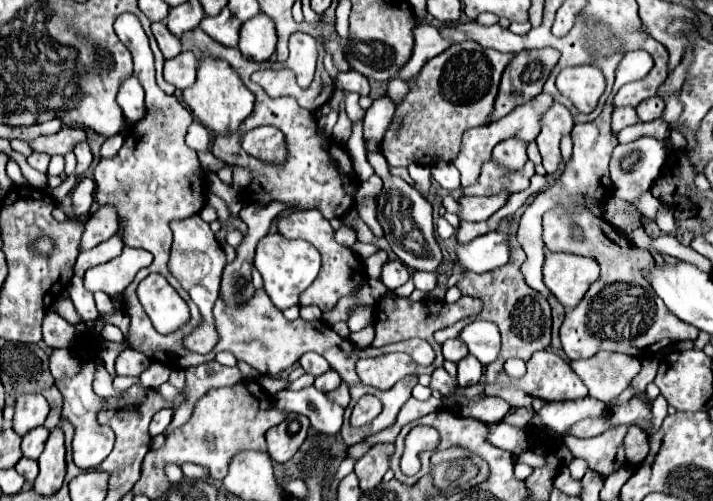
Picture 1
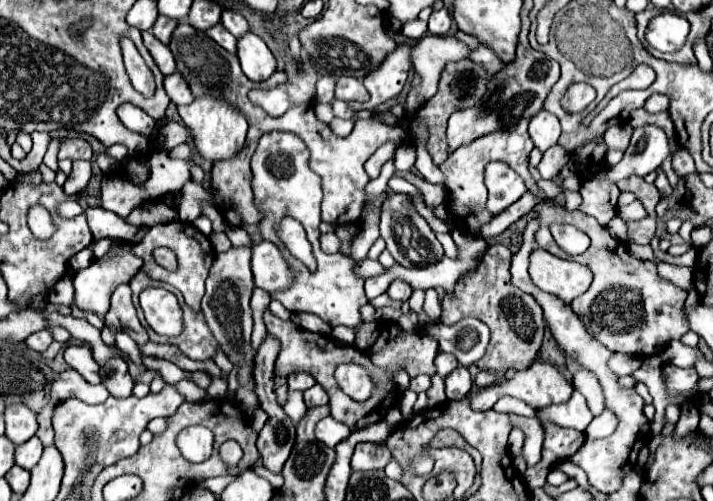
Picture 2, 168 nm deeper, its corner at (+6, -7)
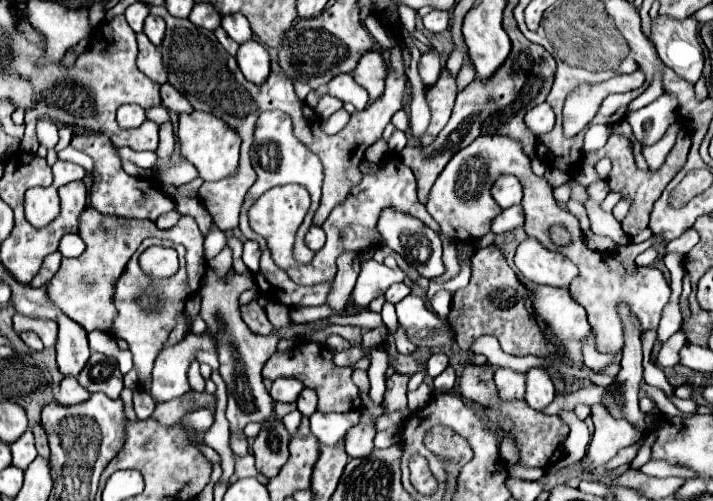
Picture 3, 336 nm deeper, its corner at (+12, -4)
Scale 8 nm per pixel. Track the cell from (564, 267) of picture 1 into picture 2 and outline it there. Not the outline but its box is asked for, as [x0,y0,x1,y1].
[530,249,592,303]

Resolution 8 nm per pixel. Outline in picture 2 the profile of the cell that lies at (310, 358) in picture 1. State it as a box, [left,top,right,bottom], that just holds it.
[288,373,316,391]

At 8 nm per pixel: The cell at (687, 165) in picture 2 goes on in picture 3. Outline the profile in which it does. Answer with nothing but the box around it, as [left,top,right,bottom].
[584,129,691,234]

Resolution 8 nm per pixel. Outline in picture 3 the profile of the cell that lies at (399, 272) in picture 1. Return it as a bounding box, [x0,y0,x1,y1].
[386,284,410,304]

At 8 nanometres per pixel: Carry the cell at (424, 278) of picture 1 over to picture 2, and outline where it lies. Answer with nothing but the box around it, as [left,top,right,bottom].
[408,289,490,367]

